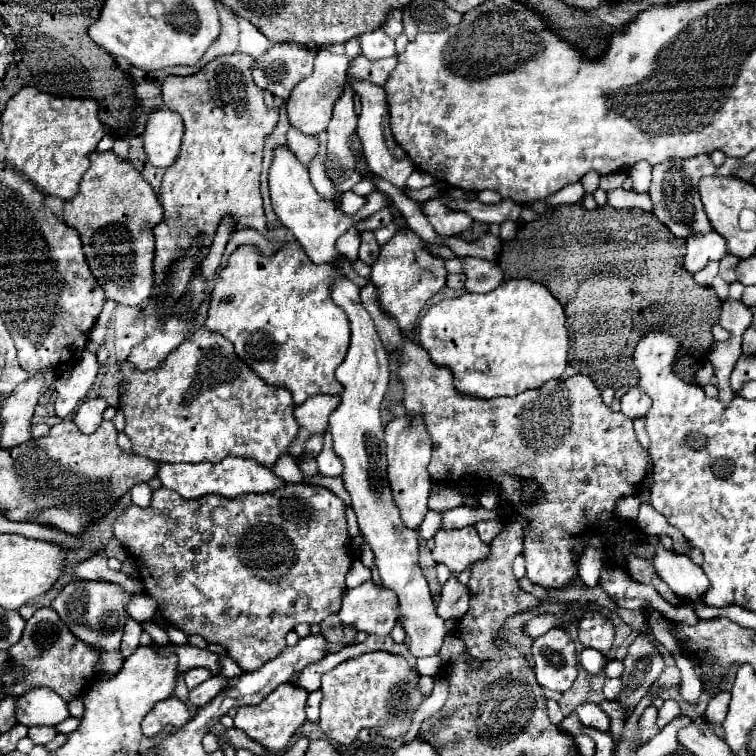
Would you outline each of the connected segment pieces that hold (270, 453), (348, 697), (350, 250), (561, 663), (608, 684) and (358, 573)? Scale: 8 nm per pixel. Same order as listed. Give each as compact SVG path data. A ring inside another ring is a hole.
M200 328L196 330L194 338L192 340L186 340L182 342L178 348L174 348L162 362L158 368L154 370L148 370L148 372L134 372L134 368L124 362L122 364L122 370L120 374L126 374L128 380L126 380L126 392L122 396L122 412L126 414L126 436L130 438L132 442L132 452L138 454L138 456L144 456L144 458L150 458L150 460L158 460L158 462L170 462L170 464L180 464L180 462L190 462L190 464L198 464L198 462L220 462L224 456L242 456L242 458L252 458L260 464L264 464L266 468L272 468L276 464L276 460L286 454L288 450L288 444L294 440L296 432L298 432L298 424L296 424L296 418L292 416L294 412L294 402L292 402L292 394L286 390L286 388L276 388L276 386L270 386L270 384L264 384L264 380L260 380L256 376L256 372L252 372L248 366L240 364L240 360L236 360L236 354L232 352L232 344L228 340L224 340L224 336L216 334L216 332L210 332L206 328Z
M368 652L358 658L342 662L340 666L336 666L334 670L330 670L322 676L320 690L322 690L324 698L322 698L322 706L320 706L318 724L320 724L322 732L336 744L354 742L362 728L372 728L384 738L396 738L396 736L406 734L410 730L412 712L424 698L418 690L418 674L412 672L412 668L408 668L408 662L404 658L400 658L396 654L388 654L388 652Z
M350 228L346 234L342 234L336 242L336 248L350 260L356 262L358 260L358 246L360 246L360 234L356 228Z
M552 628L536 638L532 660L536 666L536 678L544 688L554 692L566 692L572 688L578 674L578 654L568 632Z
M606 678L606 680L604 680L602 692L604 692L606 700L614 700L614 698L620 694L620 690L622 690L622 680L620 680L620 678L614 678L614 680Z
M356 560L356 562L352 564L348 576L346 576L346 584L348 584L348 588L354 588L354 586L360 586L360 584L368 582L370 578L372 578L372 576L370 576L370 570L368 570L362 562Z

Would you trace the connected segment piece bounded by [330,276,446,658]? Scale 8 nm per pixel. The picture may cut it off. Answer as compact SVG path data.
M340 276L332 282L332 300L344 308L350 320L350 348L336 370L336 378L344 386L340 394L338 408L330 414L330 432L334 436L334 450L344 462L344 486L352 496L352 508L358 518L358 526L368 546L376 556L376 566L382 578L382 586L392 590L398 598L398 622L402 624L408 636L408 648L414 658L418 656L434 656L440 652L444 640L444 620L436 614L436 606L430 598L428 582L420 570L418 530L406 530L400 524L400 514L390 506L394 506L392 490L388 488L386 478L386 444L384 444L384 424L380 416L382 398L388 388L388 352L376 332L374 320L362 308L360 302L360 286L352 280Z

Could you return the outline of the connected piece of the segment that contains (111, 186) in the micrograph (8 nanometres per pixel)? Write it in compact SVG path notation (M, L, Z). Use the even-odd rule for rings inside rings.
M112 150L108 152L92 152L90 154L92 166L80 180L80 190L72 200L64 202L64 222L74 228L84 246L84 254L88 266L92 268L98 284L104 288L106 296L118 304L126 306L144 306L152 296L154 286L154 226L162 220L162 208L156 198L152 186L142 178L142 174L132 166L132 162L122 160Z

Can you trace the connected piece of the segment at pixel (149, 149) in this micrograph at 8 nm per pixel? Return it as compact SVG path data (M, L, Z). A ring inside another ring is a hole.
M168 108L150 114L144 132L144 148L148 160L156 168L164 168L164 170L170 168L180 154L182 134L184 134L184 126L180 116L168 112Z

